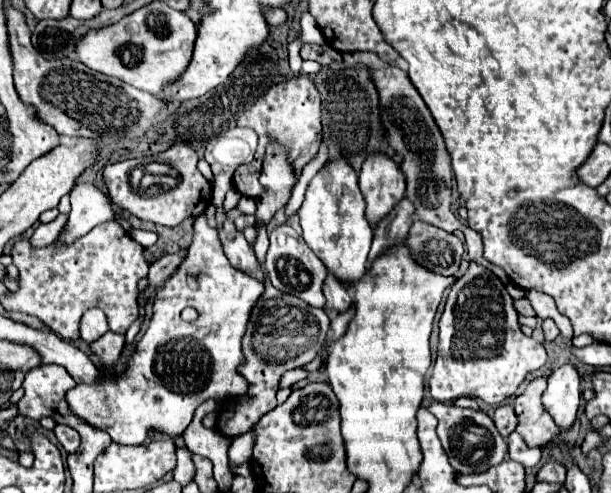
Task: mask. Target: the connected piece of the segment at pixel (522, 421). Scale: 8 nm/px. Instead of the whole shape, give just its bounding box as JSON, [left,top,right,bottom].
[513,376,561,448]

